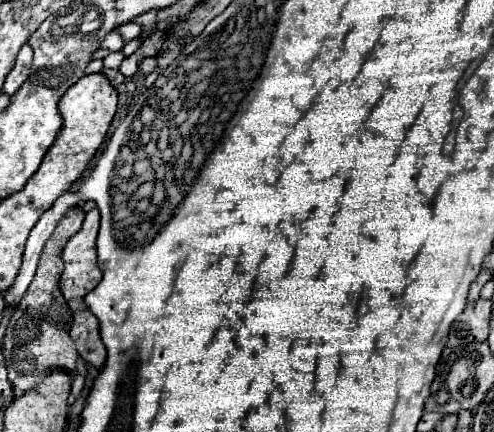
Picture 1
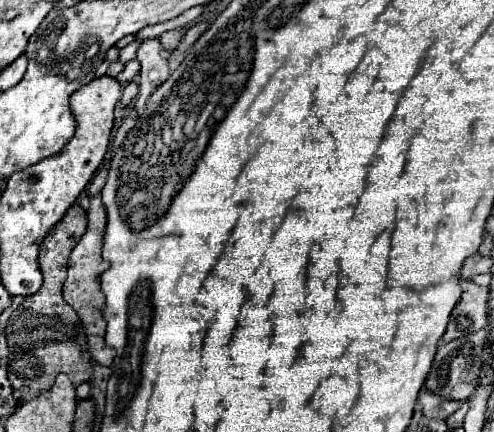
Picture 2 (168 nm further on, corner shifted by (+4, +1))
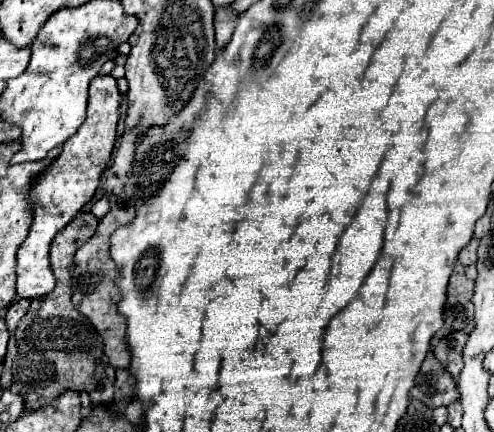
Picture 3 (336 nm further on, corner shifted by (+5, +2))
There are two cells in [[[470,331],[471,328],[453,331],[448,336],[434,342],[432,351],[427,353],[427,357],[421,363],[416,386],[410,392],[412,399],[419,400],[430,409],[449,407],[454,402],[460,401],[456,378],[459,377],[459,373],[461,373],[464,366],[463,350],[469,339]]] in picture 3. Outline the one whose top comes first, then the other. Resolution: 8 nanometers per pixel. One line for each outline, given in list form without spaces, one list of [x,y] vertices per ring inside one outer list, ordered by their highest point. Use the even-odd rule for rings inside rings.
[[[471,328],[453,331],[433,344],[432,354],[434,358],[454,378],[458,378],[463,369],[463,350],[465,343],[469,339],[470,331]]]
[[[432,351],[427,353],[421,363],[416,386],[411,390],[410,397],[430,409],[449,407],[460,401],[456,378],[447,373],[445,367],[434,358]]]

